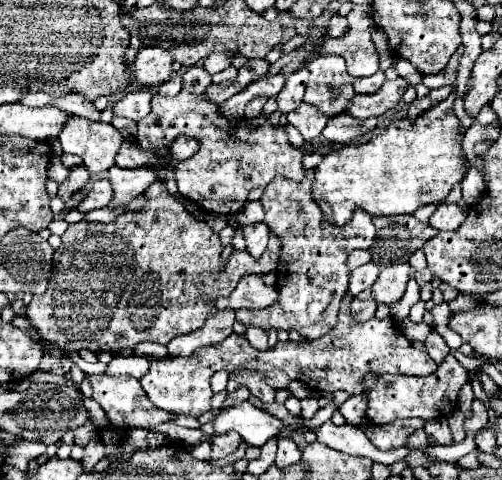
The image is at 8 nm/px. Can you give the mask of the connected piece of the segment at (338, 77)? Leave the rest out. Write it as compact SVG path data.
M318 54L306 62L310 72L304 102L314 104L326 116L336 116L346 110L352 90L352 78L346 72L346 64L338 54Z

